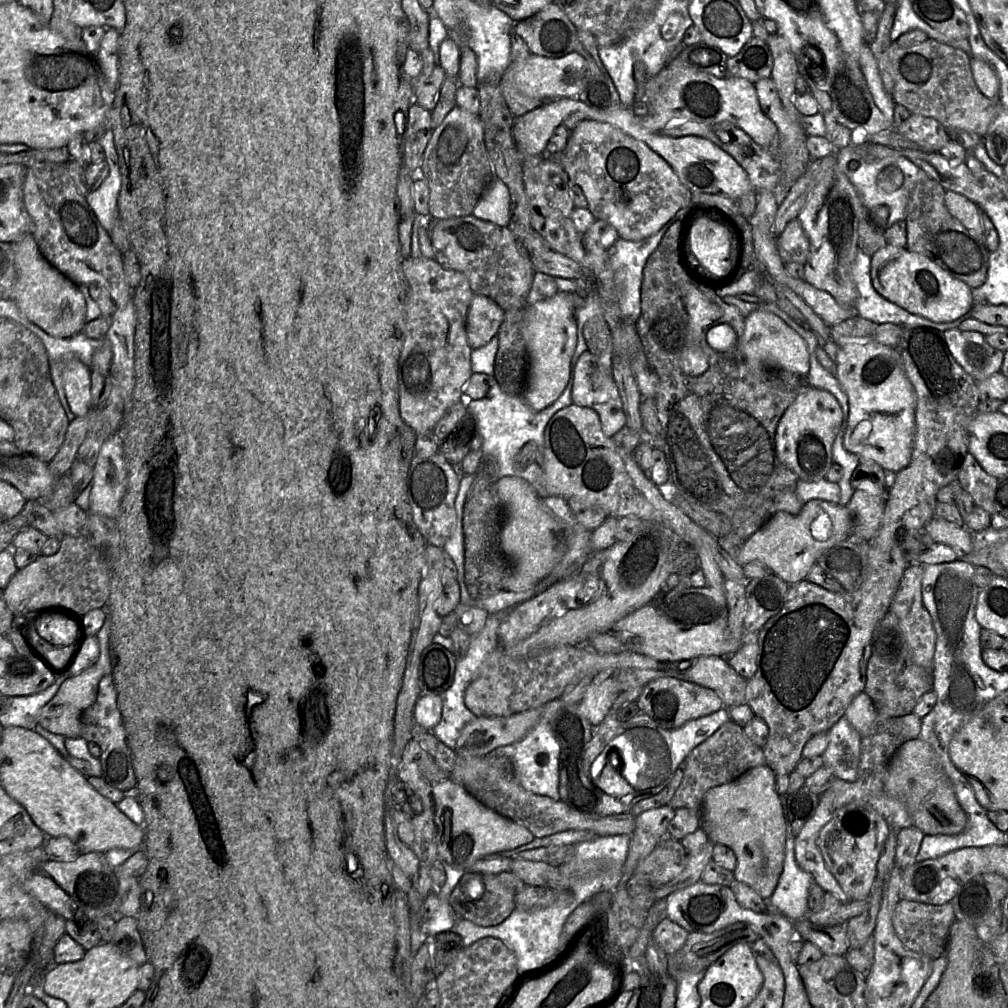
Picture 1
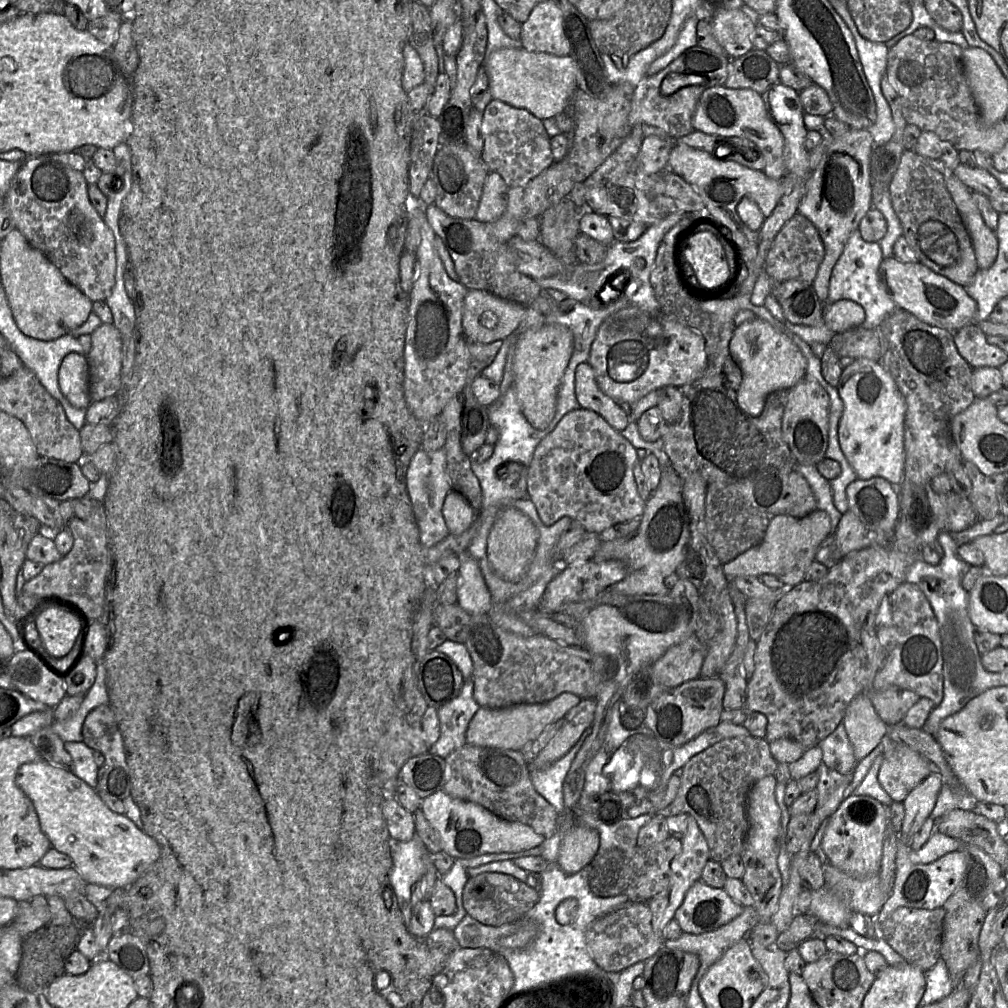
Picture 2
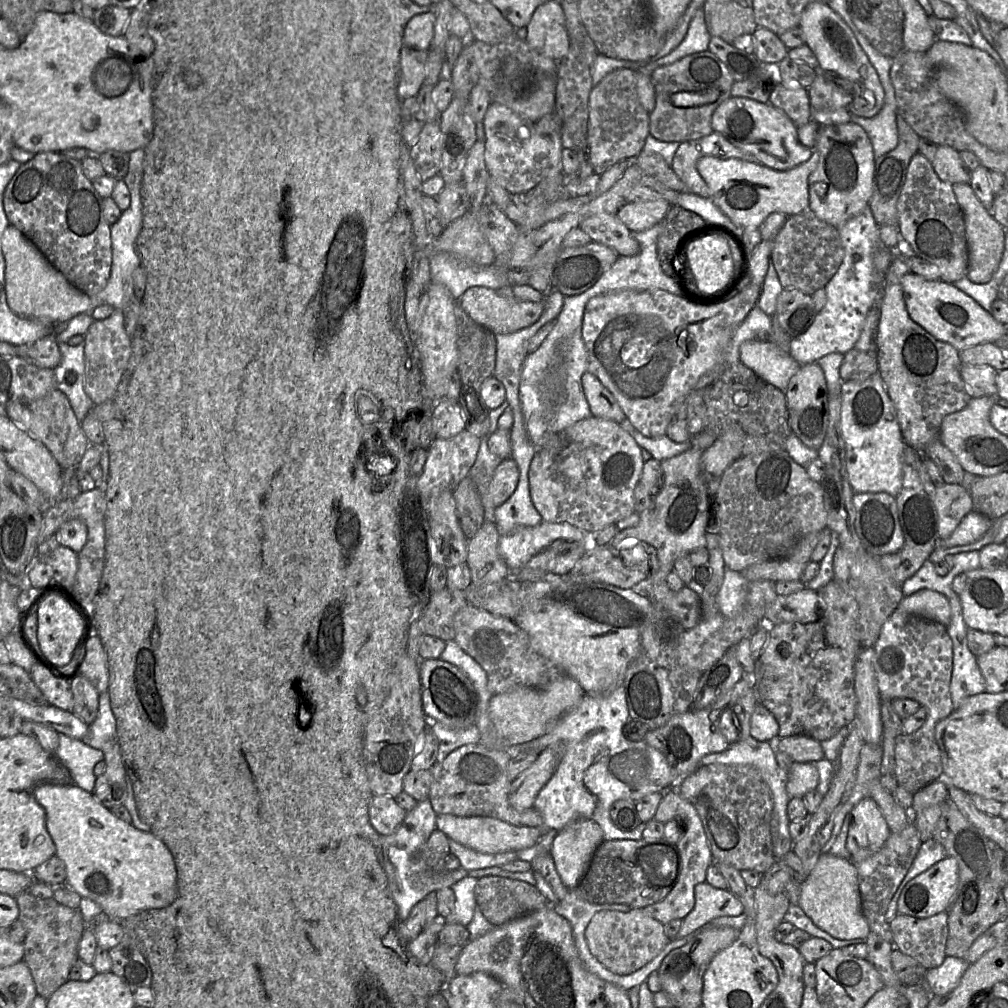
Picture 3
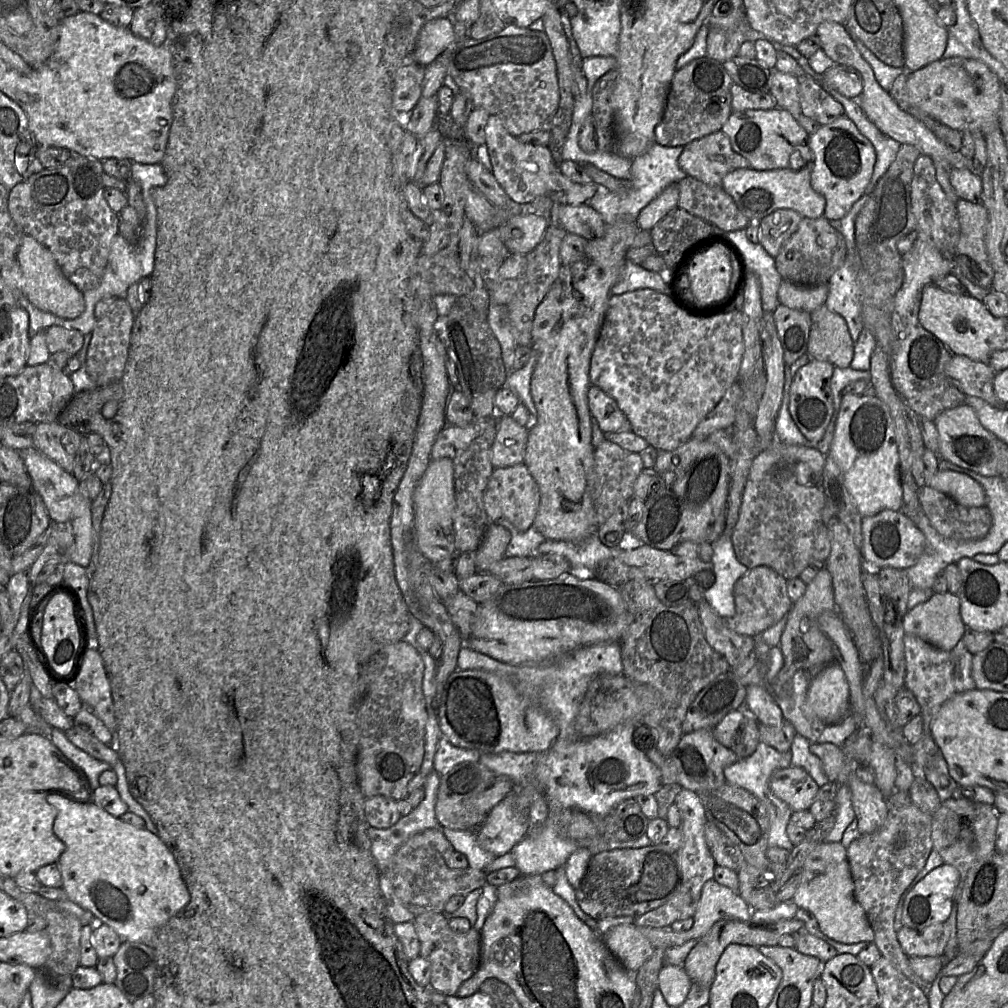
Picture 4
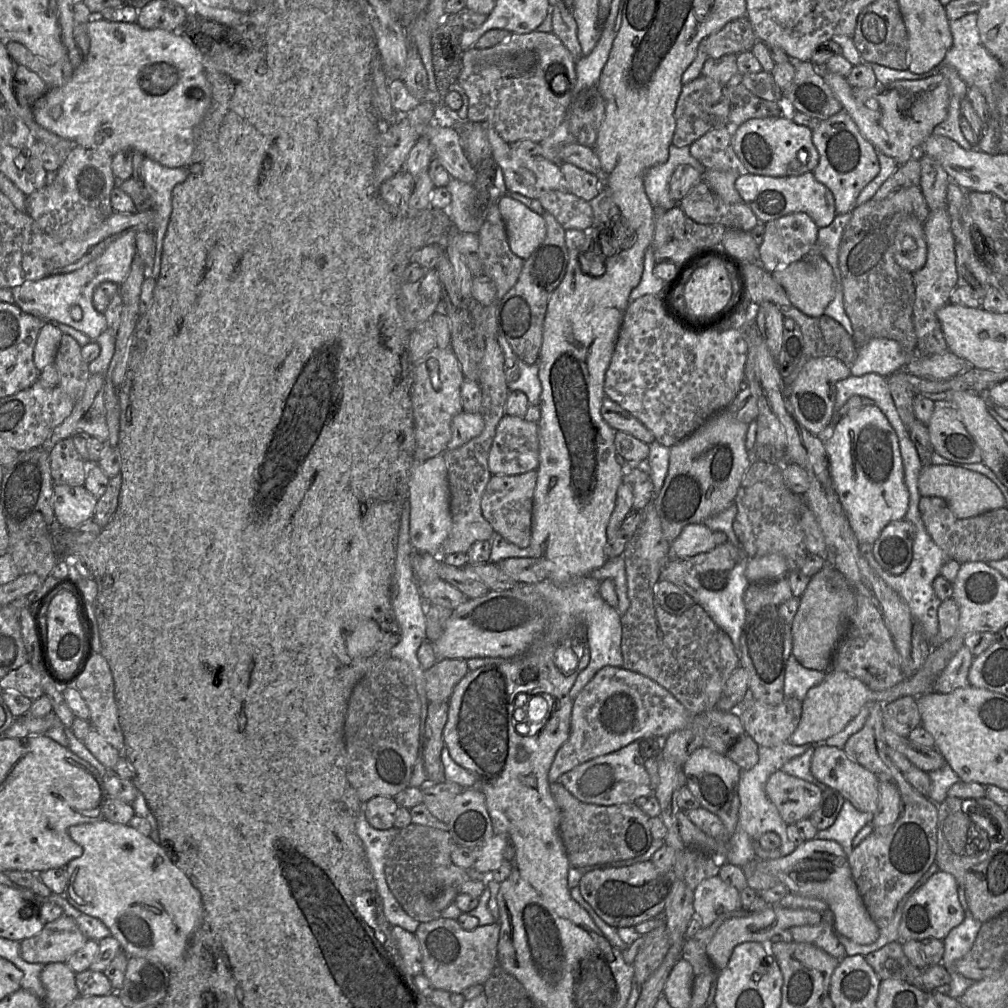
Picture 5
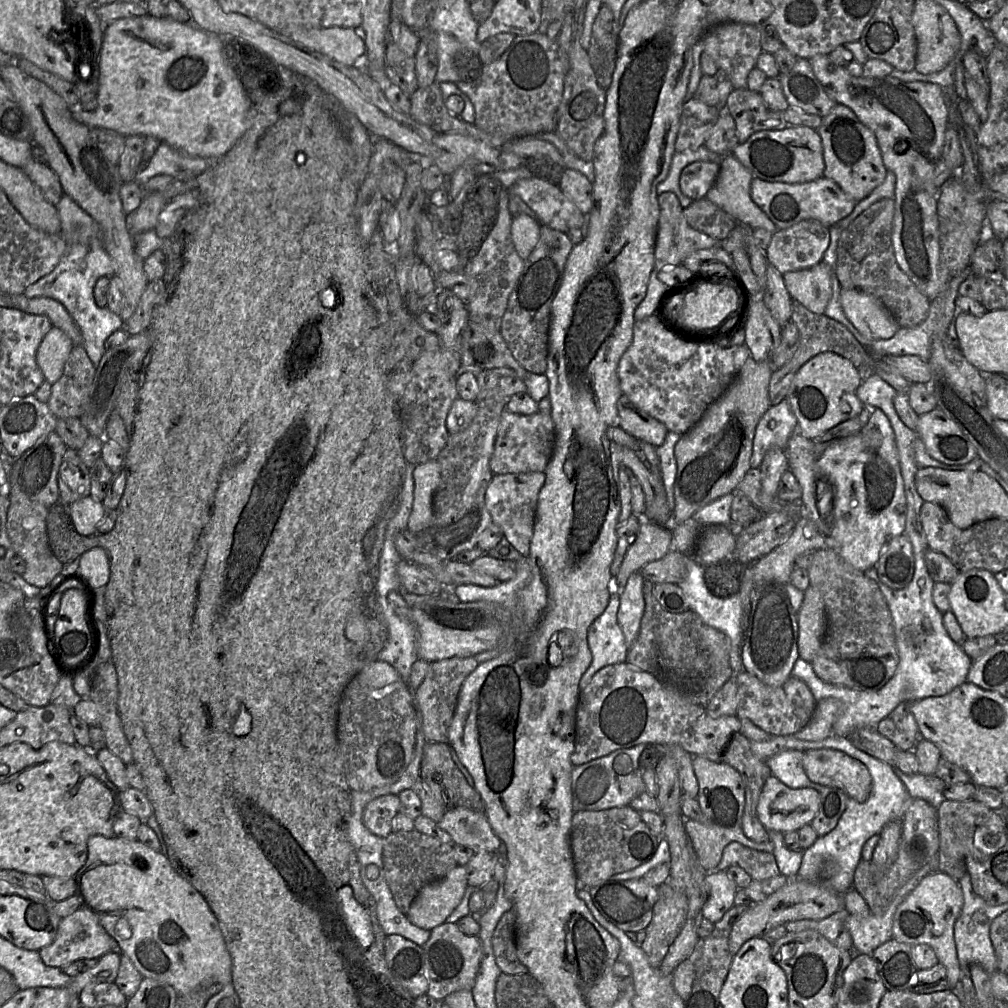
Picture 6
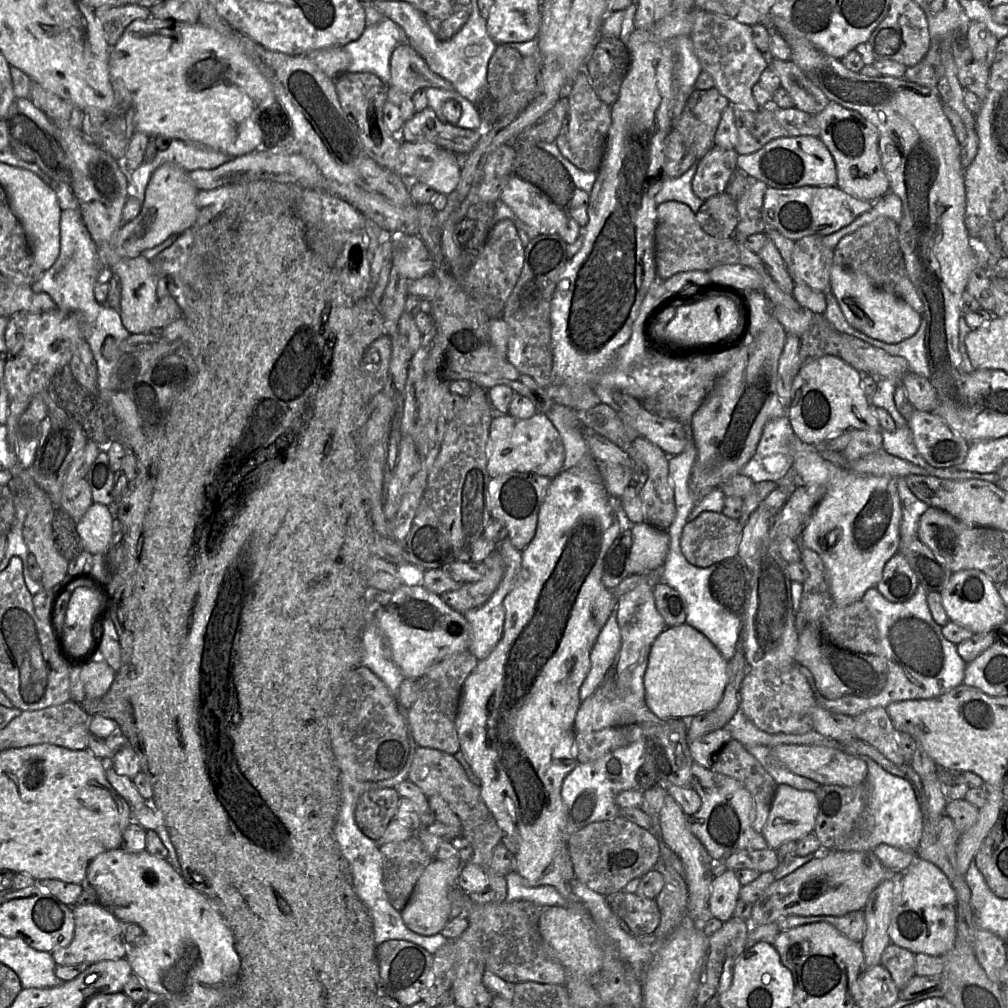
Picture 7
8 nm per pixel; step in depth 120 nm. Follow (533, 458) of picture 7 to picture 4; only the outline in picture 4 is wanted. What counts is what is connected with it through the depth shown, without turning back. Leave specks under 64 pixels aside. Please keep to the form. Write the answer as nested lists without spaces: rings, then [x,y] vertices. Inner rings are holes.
[[[503,415],[491,447],[491,462],[494,468],[524,463],[529,428],[519,424],[511,415]]]

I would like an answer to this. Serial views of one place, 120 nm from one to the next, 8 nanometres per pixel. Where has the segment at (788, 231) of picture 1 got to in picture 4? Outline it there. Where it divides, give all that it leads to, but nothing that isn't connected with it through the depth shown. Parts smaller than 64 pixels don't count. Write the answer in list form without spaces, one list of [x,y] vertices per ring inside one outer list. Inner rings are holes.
[[[803,217],[797,230],[775,257],[775,263],[783,280],[799,285],[817,286],[829,282],[836,270],[844,264],[846,256],[847,245],[843,235],[826,217]]]

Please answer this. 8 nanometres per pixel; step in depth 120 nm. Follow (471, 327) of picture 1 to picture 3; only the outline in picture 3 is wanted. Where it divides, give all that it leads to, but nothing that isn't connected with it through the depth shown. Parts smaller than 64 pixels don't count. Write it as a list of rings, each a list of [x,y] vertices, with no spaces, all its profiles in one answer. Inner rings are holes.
[[[482,286],[467,289],[457,303],[472,320],[494,335],[513,333],[532,325],[544,308],[544,302],[505,297]]]

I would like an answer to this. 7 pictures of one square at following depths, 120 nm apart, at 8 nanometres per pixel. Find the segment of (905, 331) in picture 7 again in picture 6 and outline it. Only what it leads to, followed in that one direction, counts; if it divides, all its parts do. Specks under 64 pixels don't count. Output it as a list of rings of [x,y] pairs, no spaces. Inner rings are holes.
[[[841,289],[840,302],[847,319],[869,340],[890,339],[900,329],[895,318],[871,294],[859,289]]]

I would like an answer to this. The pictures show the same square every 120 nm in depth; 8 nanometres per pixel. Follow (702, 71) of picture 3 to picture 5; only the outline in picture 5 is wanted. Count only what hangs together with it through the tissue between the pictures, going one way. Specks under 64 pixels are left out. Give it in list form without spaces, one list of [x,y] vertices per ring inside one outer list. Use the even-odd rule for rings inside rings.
[[[700,75],[693,81],[684,84],[675,108],[676,128],[672,145],[676,147],[690,146],[707,132],[728,127],[730,101],[726,86],[716,80]]]

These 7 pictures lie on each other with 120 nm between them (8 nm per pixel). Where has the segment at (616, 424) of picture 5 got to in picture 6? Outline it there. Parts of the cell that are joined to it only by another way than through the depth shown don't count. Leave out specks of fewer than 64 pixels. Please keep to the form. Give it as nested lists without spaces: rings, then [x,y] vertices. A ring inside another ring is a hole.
[[[626,396],[617,402],[618,425],[627,433],[655,447],[661,446],[667,434],[666,426],[638,408]]]

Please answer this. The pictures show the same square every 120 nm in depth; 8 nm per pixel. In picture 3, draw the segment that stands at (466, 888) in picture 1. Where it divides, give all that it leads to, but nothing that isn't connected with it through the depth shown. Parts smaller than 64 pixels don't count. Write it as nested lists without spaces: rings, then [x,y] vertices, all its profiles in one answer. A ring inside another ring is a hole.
[[[495,874],[479,878],[474,893],[477,908],[494,926],[550,905],[535,886]]]

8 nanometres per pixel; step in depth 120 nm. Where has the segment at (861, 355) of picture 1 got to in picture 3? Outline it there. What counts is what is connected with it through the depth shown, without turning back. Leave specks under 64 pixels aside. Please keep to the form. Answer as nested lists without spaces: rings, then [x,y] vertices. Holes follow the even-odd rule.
[[[879,373],[863,381],[842,382],[840,429],[845,443],[846,471],[854,492],[886,492],[896,497],[902,488],[902,457],[906,444]]]

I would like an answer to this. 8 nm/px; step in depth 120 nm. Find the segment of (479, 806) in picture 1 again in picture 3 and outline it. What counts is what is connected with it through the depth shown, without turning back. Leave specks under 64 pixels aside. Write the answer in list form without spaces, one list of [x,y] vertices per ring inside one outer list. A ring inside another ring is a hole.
[[[440,814],[436,818],[437,829],[452,839],[472,850],[496,854],[509,851],[520,851],[533,847],[541,839],[544,831],[539,827],[515,826],[505,821],[484,817],[462,817],[452,814]]]

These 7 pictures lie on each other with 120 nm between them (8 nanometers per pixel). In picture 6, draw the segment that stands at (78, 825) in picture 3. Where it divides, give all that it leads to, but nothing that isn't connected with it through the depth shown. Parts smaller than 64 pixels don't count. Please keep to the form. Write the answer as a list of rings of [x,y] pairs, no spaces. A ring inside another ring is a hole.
[[[91,836],[87,847],[87,861],[74,876],[74,895],[79,897],[81,908],[87,908],[97,916],[108,934],[117,941],[120,954],[127,955],[143,977],[172,986],[178,995],[230,981],[232,960],[216,916],[202,894],[176,872],[165,855],[139,840],[116,836]]]

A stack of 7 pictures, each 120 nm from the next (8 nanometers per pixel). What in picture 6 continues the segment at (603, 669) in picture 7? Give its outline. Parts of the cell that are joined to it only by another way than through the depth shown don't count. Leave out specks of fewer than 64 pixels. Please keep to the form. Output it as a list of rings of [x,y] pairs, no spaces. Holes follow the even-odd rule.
[[[610,582],[608,589],[610,593],[609,603],[588,630],[587,639],[592,662],[580,679],[580,692],[588,686],[600,669],[626,661],[628,648],[617,620],[619,596],[611,592]]]

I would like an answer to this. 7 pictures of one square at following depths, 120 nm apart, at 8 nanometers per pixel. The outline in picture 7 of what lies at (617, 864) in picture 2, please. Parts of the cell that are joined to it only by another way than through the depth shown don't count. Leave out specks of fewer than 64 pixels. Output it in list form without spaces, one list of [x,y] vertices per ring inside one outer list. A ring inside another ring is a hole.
[[[622,890],[606,896],[606,900],[612,912],[636,939],[654,934],[660,923],[660,912],[654,899]]]

